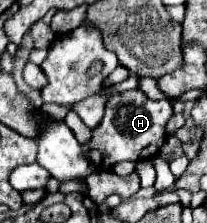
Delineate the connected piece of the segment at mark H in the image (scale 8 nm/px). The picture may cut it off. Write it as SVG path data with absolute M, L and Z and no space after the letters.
M138 91L112 95L110 101L106 103L104 119L100 121L98 127L92 129L92 139L86 145L82 145L82 151L98 169L110 169L114 167L114 163L120 161L152 159L158 153L158 141L162 147L166 139L166 123L170 117L172 117L170 99L152 101Z

